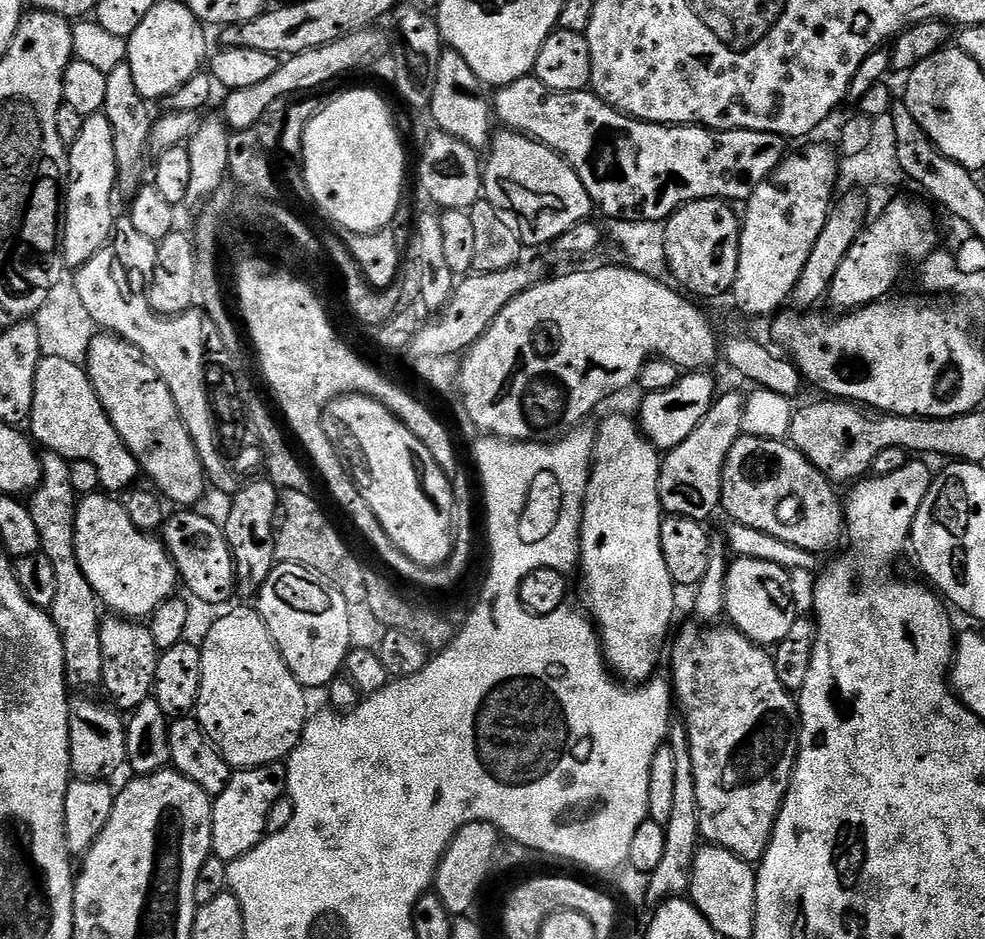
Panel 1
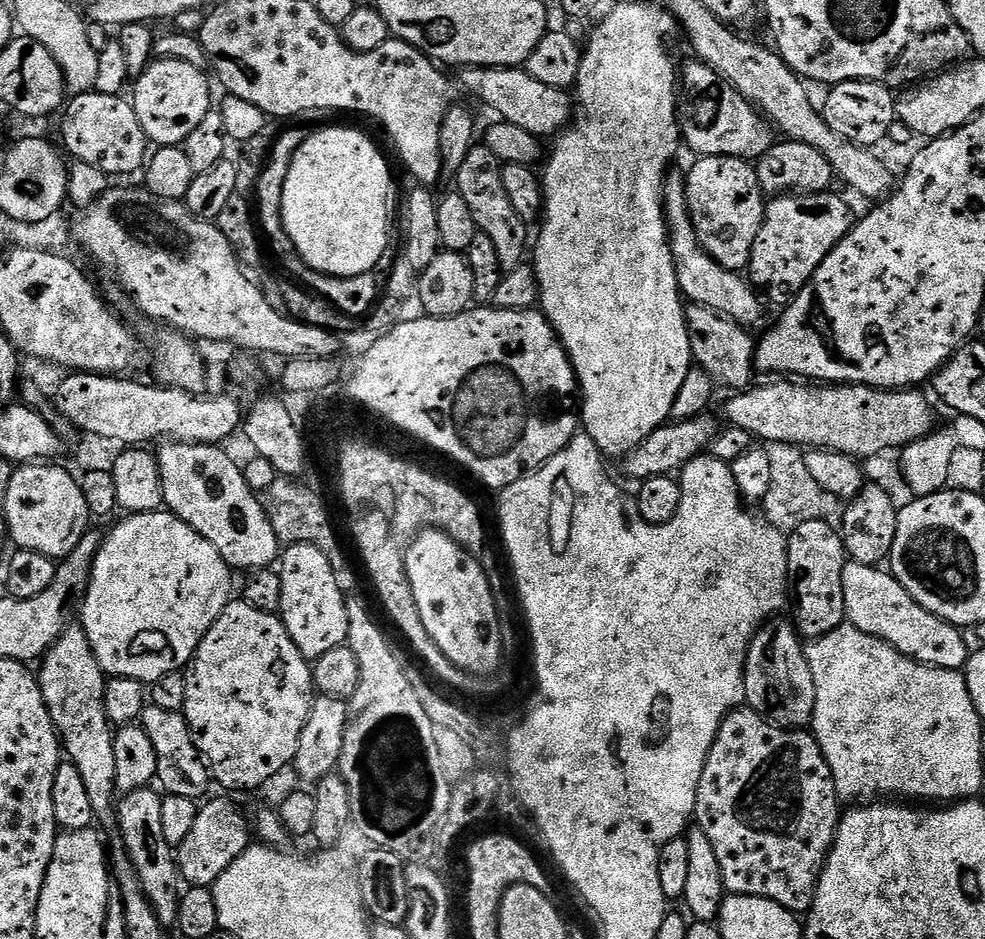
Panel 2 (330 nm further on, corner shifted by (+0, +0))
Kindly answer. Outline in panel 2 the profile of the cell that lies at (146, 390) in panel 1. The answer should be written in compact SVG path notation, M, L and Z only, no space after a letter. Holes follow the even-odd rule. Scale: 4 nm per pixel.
M168 442L163 447L158 452L158 463L164 508L202 534L222 554L229 568L271 569L281 555L282 545L274 534L274 526L270 526L261 497L246 482L244 470L230 460L223 447L215 444Z

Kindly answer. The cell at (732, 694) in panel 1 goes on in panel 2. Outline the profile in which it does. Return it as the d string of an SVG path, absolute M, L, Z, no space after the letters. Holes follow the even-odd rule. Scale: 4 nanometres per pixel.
M747 706L734 708L728 713L727 718L724 719L718 730L714 746L706 758L706 766L702 770L702 778L698 782L698 790L696 791L696 810L694 813L695 823L704 831L706 838L710 838L710 846L714 846L714 854L718 857L718 866L722 866L725 893L734 896L766 898L770 902L778 902L778 906L782 906L791 912L807 914L812 908L816 883L819 882L824 863L828 860L828 852L832 849L841 815L842 801L836 794L834 778L830 774L830 766L811 731L789 730L780 728L776 724L769 724L763 716Z

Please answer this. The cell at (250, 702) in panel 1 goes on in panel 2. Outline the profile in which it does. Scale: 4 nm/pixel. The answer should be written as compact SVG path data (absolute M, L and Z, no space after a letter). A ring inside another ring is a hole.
M233 599L226 606L226 610L222 610L222 614L214 622L214 626L210 626L210 630L202 638L196 655L192 657L192 662L187 669L186 675L188 678L186 682L186 706L182 715L187 720L194 742L198 746L201 756L204 757L211 771L213 781L217 785L221 784L222 787L229 788L232 792L244 792L247 788L260 788L267 780L274 779L287 764L289 767L295 761L296 751L300 748L302 730L306 726L306 718L312 709L314 685L309 661L305 660L298 650L298 646L294 646L294 642L279 615L254 610L254 606L245 604L243 599Z

